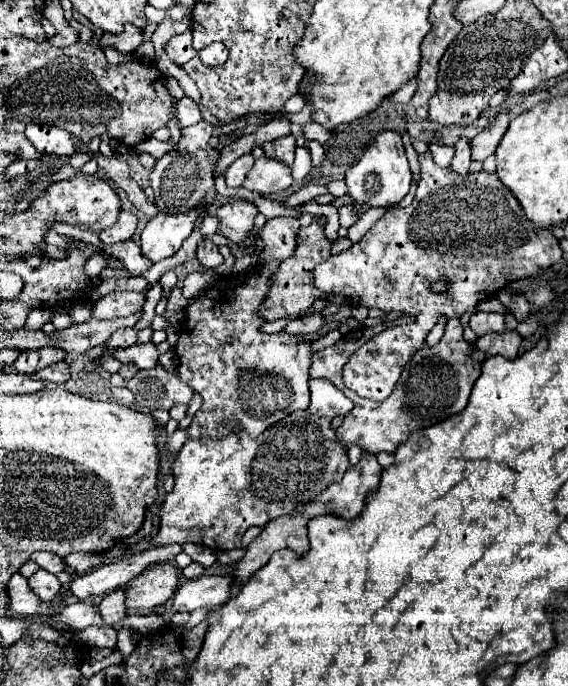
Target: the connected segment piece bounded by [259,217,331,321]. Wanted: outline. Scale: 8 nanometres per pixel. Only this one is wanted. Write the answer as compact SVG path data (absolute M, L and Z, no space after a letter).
M319 217L313 219L313 223L309 227L303 227L299 231L299 237L297 237L297 249L295 253L285 259L281 263L281 267L277 269L277 273L273 273L273 291L269 291L269 295L265 297L259 313L263 319L267 321L275 321L275 319L283 319L287 315L299 315L299 313L305 313L313 301L317 297L323 297L323 293L315 287L313 283L313 267L321 261L325 261L325 257L331 255L331 241L327 239L325 235L325 227L319 223Z

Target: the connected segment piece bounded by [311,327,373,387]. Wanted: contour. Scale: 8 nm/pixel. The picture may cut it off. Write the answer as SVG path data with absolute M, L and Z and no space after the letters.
M359 327L347 335L343 335L335 345L325 347L323 351L313 353L313 365L311 365L311 377L325 377L337 387L345 387L341 379L341 369L351 357L361 347L361 341L365 341L363 331L373 331L373 327Z

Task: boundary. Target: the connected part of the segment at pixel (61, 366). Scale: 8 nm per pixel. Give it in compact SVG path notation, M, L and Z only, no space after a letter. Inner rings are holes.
M65 361L61 363L55 363L55 365L49 365L45 369L39 369L35 373L35 377L39 377L41 381L53 381L53 383L63 383L69 379L69 367Z

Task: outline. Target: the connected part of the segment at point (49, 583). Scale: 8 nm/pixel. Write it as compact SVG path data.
M39 569L37 573L33 573L29 579L29 587L31 591L43 601L49 603L55 599L55 595L61 591L61 583L57 581L57 577L45 569Z

